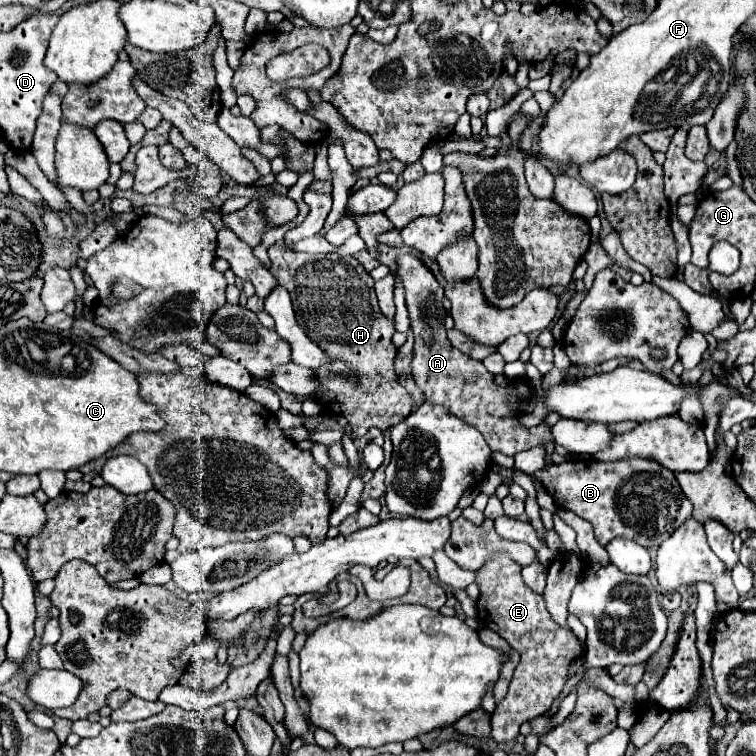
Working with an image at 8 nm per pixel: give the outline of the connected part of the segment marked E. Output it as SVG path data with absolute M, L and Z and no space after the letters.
M505 552L493 554L477 572L477 586L481 596L477 600L479 626L497 630L521 654L515 676L509 684L507 696L497 704L491 716L491 738L495 742L515 740L519 726L551 710L553 700L563 690L565 682L583 668L583 646L575 634L565 626L553 622L545 608L543 596L525 588L521 580L521 566Z

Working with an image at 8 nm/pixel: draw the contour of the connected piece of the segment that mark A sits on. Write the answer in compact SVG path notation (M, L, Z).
M413 254L397 258L397 270L405 282L407 310L411 318L411 330L415 336L415 348L411 360L413 380L419 388L423 388L425 400L433 404L447 404L457 418L461 418L463 422L474 426L482 433L492 451L503 452L507 456L515 456L517 452L553 442L551 426L547 426L545 422L531 428L525 428L521 424L519 420L521 402L517 400L515 404L511 404L513 402L511 392L515 392L513 384L507 386L507 406L505 406L505 388L493 382L493 374L487 372L483 362L473 360L451 346L447 330L443 326L447 316L443 308L445 290L437 282L435 274Z

